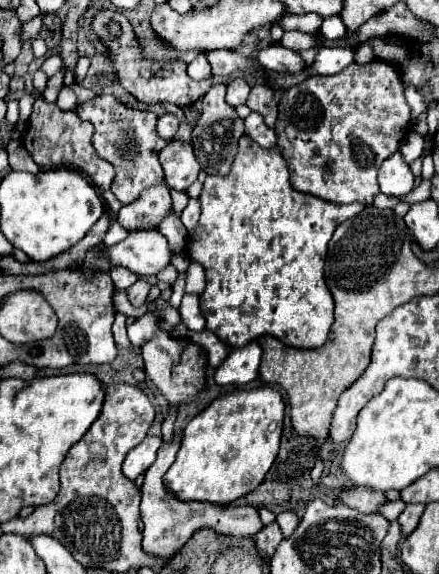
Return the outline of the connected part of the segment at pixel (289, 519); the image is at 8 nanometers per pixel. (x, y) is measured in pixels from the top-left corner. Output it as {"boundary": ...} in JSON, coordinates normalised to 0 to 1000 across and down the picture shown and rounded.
{"boundary":[[[647,890],[647,894],[633,897],[633,915],[638,915],[647,936],[661,936],[665,925],[674,922],[674,915],[679,915],[679,901],[665,890]]]}

